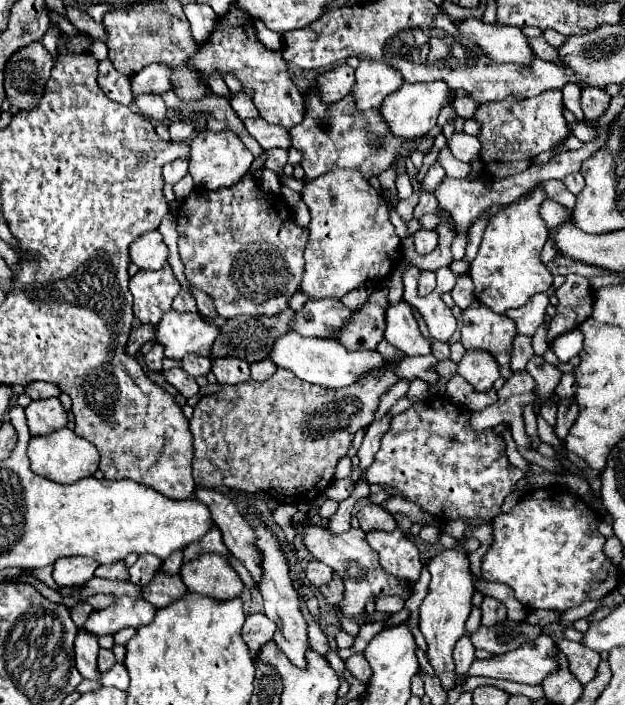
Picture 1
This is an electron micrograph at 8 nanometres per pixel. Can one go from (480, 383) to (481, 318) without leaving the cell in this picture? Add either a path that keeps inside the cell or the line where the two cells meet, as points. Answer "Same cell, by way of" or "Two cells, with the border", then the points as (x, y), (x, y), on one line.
Two cells, with the border (466, 352), (481, 350), (486, 352), (486, 354), (491, 354), (494, 357), (494, 362), (498, 365), (498, 374), (500, 376)

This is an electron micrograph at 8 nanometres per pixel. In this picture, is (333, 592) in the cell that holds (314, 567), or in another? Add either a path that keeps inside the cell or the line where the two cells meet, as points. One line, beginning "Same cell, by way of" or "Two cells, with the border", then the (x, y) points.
Two cells, with the border (319, 588), (321, 587), (321, 585), (326, 585), (327, 583), (330, 583), (333, 580), (334, 574)

